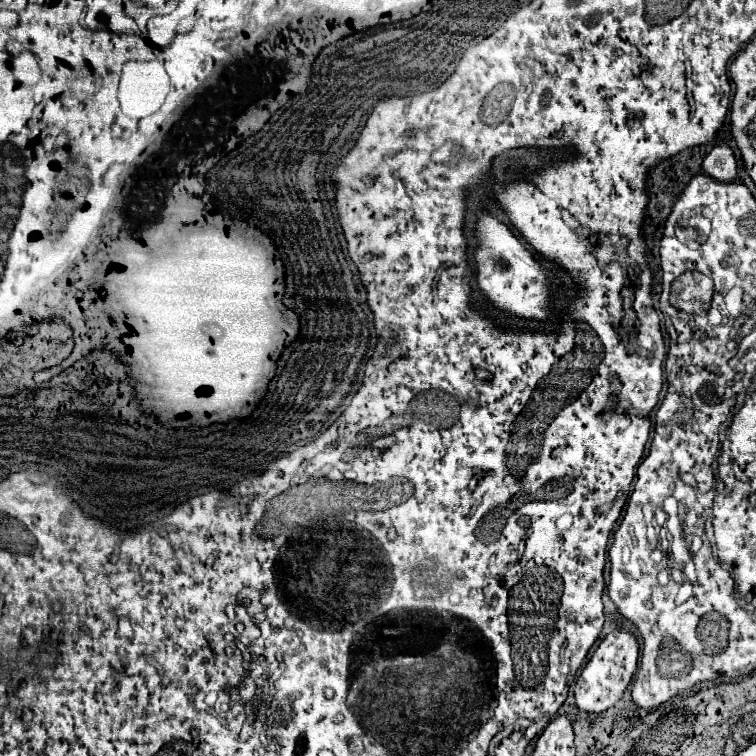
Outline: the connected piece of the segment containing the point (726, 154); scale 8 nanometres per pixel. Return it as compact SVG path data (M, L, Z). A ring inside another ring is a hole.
M726 144L713 148L704 158L702 169L710 178L718 182L734 182L736 180L736 158Z

